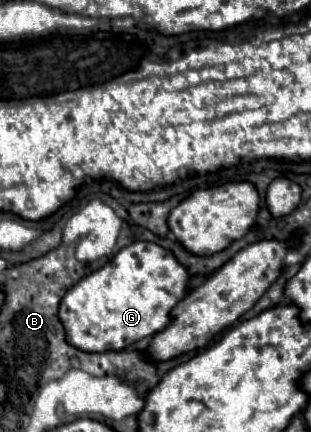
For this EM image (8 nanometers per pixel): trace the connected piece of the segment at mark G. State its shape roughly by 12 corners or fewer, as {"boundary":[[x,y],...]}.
{"boundary":[[121,248],[61,300],[67,342],[123,350],[171,322],[187,270]]}

